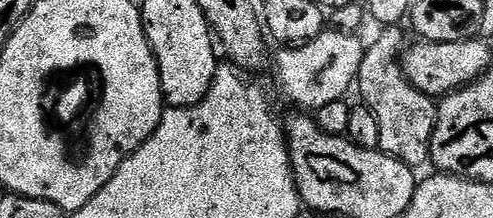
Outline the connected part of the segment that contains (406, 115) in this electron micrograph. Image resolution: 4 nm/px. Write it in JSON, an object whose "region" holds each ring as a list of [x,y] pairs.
{"region":[[[400,26],[381,29],[380,39],[365,49],[358,79],[359,101],[368,106],[374,116],[378,116],[378,128],[382,131],[380,149],[407,166],[420,168],[432,156],[438,106],[433,98],[420,92],[405,74],[401,55],[406,49],[406,42],[402,31]]]}

